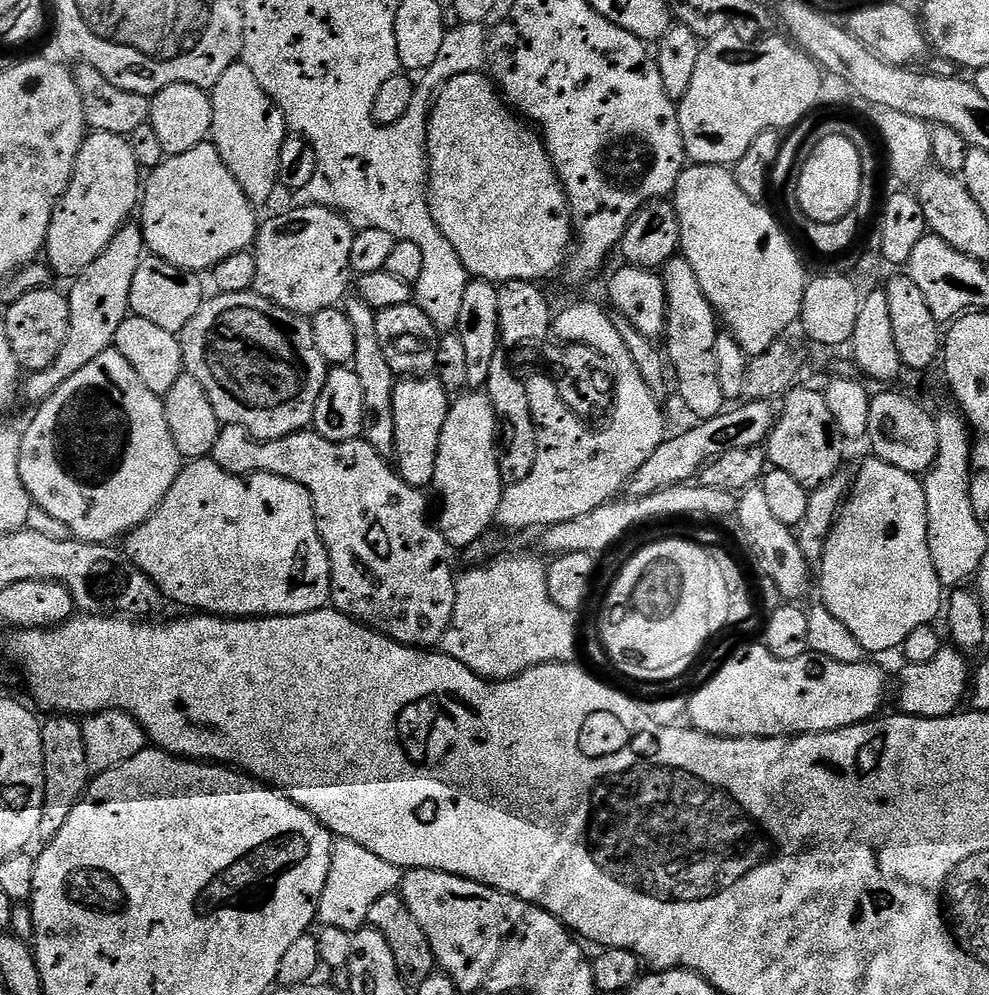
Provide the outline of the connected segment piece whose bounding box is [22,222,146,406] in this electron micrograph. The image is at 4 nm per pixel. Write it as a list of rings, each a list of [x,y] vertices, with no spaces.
[[[129,222],[118,230],[118,234],[114,234],[110,246],[106,246],[106,250],[102,250],[102,254],[98,254],[98,258],[93,264],[71,281],[72,289],[67,289],[66,292],[70,306],[70,330],[66,334],[66,342],[62,346],[58,358],[54,358],[54,362],[50,362],[50,366],[37,372],[27,373],[22,384],[23,399],[33,400],[33,405],[36,406],[43,404],[46,398],[50,398],[50,394],[54,394],[58,390],[58,386],[62,386],[62,382],[66,382],[66,378],[74,378],[74,374],[78,374],[78,370],[82,370],[82,366],[94,362],[94,358],[98,358],[98,354],[109,351],[115,345],[118,326],[122,326],[122,322],[127,320],[130,315],[128,306],[130,285],[134,282],[134,273],[138,271],[138,266],[144,261],[145,255],[144,229],[140,227],[139,223]]]

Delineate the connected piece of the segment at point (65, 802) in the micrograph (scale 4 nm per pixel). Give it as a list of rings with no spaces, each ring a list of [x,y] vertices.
[[[52,714],[40,725],[42,734],[42,762],[44,763],[44,805],[42,822],[38,822],[39,839],[47,842],[53,840],[62,830],[70,810],[88,791],[90,773],[86,762],[86,742],[82,742],[81,721],[63,714]]]

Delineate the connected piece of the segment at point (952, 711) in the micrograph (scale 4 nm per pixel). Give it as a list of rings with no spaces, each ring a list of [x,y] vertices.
[[[942,646],[937,657],[931,662],[905,663],[900,672],[900,685],[895,685],[894,700],[901,713],[905,716],[918,718],[942,718],[954,716],[961,707],[960,699],[970,692],[969,657],[955,646]]]

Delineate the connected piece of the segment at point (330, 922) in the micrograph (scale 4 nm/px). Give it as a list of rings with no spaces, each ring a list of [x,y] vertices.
[[[350,838],[333,839],[330,878],[326,878],[326,890],[322,890],[322,898],[318,902],[317,921],[326,928],[356,933],[367,925],[370,906],[374,906],[374,902],[378,902],[382,894],[397,891],[401,879],[401,869],[378,858],[378,854],[370,854],[366,846],[350,842]]]

